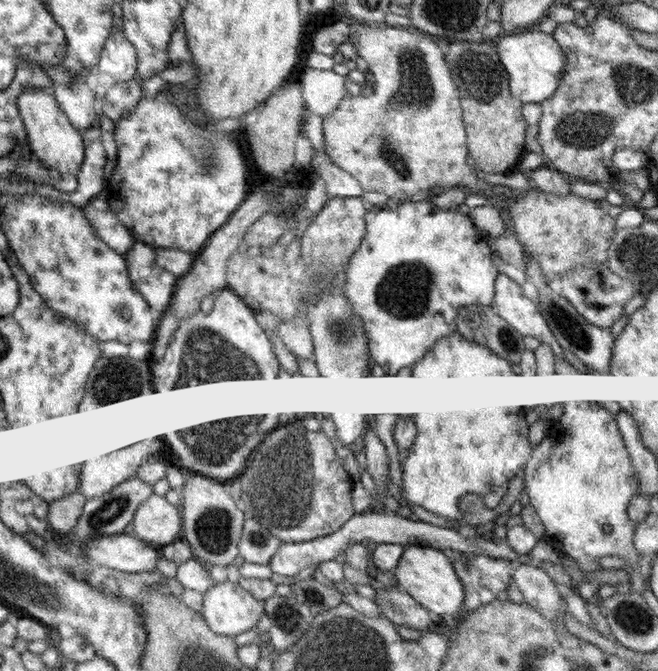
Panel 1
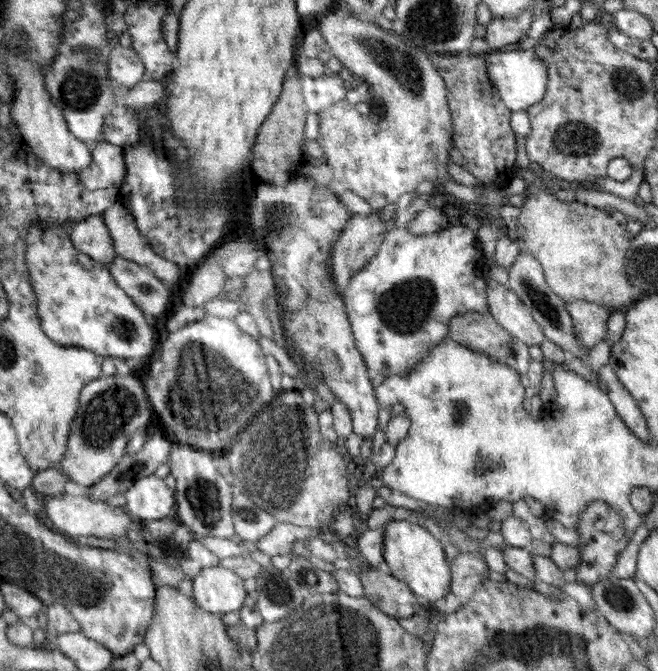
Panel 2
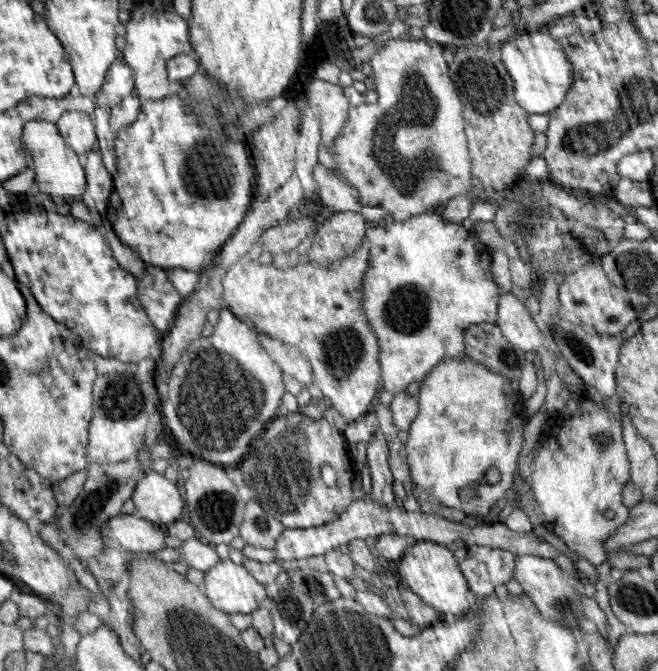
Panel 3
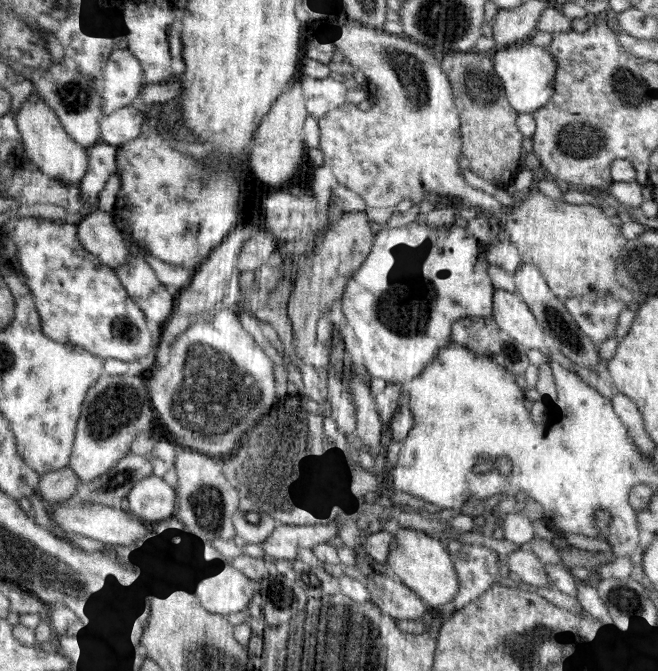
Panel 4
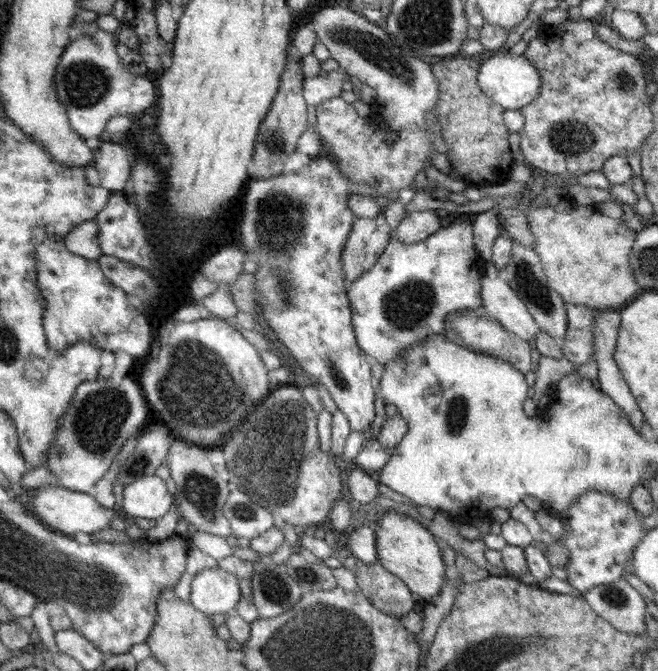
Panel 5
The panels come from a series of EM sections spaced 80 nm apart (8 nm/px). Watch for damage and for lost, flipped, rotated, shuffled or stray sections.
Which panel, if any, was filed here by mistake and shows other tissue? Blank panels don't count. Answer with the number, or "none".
none

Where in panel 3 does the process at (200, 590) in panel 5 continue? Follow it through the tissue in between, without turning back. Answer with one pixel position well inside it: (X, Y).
(230, 587)

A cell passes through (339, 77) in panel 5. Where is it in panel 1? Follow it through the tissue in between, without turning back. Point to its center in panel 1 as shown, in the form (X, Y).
(324, 89)

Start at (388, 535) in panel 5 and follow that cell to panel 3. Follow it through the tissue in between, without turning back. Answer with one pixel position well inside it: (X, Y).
(429, 568)

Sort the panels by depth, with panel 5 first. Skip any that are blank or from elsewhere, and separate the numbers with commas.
5, 2, 4, 1, 3

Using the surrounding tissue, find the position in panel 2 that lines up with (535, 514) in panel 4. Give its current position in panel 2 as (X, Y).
(535, 514)

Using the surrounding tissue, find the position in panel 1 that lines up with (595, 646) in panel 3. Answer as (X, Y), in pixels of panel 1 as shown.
(597, 663)

